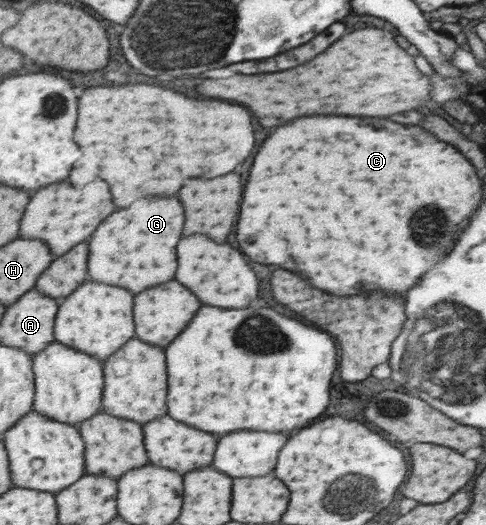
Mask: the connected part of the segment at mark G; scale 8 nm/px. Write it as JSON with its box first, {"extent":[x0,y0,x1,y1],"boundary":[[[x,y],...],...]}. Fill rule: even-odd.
{"extent":[89,198,183,294],"boundary":[[[139,198],[129,208],[119,210],[113,218],[101,222],[101,230],[93,234],[93,254],[89,254],[89,276],[109,286],[125,286],[139,294],[151,286],[169,282],[177,270],[175,248],[183,234],[183,206],[173,198]],[[137,238],[137,240],[119,240]]]}

